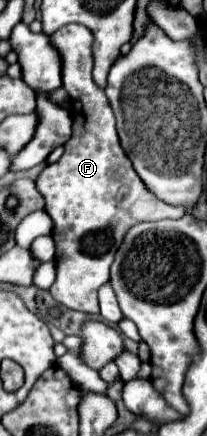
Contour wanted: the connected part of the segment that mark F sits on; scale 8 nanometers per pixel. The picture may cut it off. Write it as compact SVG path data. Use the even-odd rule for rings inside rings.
M70 23L60 27L54 35L54 45L58 47L62 55L62 81L64 89L68 91L72 99L72 137L64 145L64 155L48 165L40 177L36 179L38 191L46 199L46 213L54 221L54 241L56 241L56 281L50 287L52 297L74 311L82 313L98 313L98 289L110 281L110 265L114 261L114 253L120 247L124 233L142 221L160 221L160 219L180 219L184 215L182 207L172 207L154 197L140 177L136 177L136 171L132 169L130 159L126 157L118 133L116 133L116 121L112 107L108 103L108 97L104 89L100 89L92 81L92 31L88 31L80 23Z

